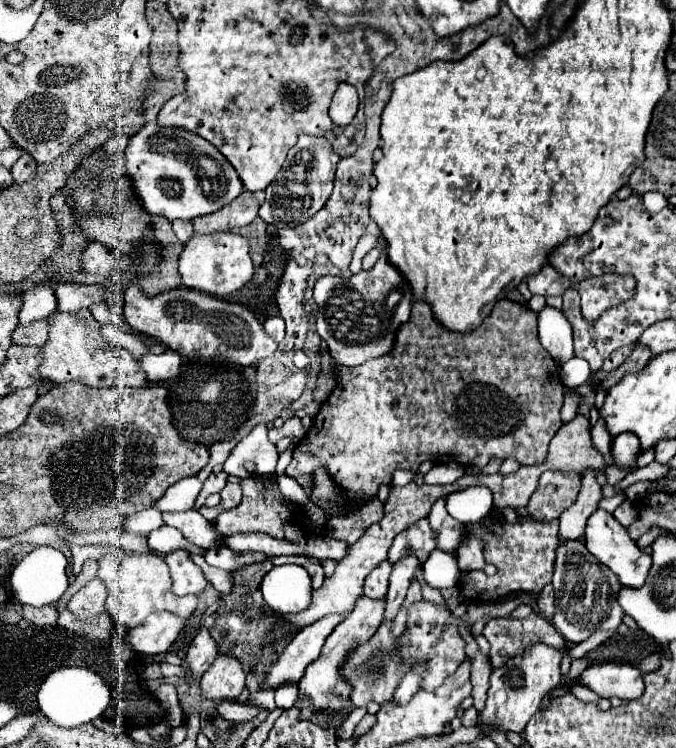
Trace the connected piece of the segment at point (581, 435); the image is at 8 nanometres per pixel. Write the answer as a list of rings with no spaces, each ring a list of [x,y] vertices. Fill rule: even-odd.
[[[576,415],[572,421],[560,427],[560,437],[554,437],[550,443],[548,459],[540,465],[540,469],[554,471],[578,471],[582,473],[588,467],[606,467],[604,455],[594,447],[590,435],[590,419],[586,415]]]

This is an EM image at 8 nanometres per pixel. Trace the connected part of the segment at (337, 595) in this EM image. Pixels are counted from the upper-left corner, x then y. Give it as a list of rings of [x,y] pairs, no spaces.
[[[416,481],[408,483],[406,487],[392,487],[390,495],[388,495],[388,501],[384,503],[384,517],[382,517],[382,521],[378,521],[376,525],[370,525],[366,529],[366,533],[360,537],[360,541],[356,541],[350,547],[350,553],[338,563],[334,575],[328,577],[324,581],[324,585],[312,593],[314,599],[312,599],[308,609],[300,611],[300,613],[294,613],[294,615],[284,615],[288,625],[282,627],[282,629],[276,629],[276,635],[280,637],[280,635],[290,633],[290,631],[300,631],[304,625],[310,625],[316,619],[320,619],[324,615],[330,615],[330,613],[346,613],[346,611],[350,611],[354,607],[354,601],[362,595],[362,585],[364,585],[366,575],[378,563],[382,563],[388,557],[388,549],[390,549],[394,537],[400,531],[408,529],[418,519],[428,517],[430,507],[434,505],[434,501],[440,499],[440,497],[448,497],[450,493],[452,493],[452,485],[426,485],[426,483],[418,485]]]

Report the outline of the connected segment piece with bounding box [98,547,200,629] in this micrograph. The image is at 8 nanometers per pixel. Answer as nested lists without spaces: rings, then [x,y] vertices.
[[[106,549],[104,555],[98,559],[100,569],[98,577],[104,581],[108,599],[106,599],[106,611],[110,613],[112,621],[120,629],[132,629],[144,621],[154,611],[172,611],[180,617],[188,617],[196,611],[200,597],[176,597],[172,593],[172,579],[168,573],[168,565],[164,563],[162,555],[156,553],[132,553],[126,555],[120,549]]]

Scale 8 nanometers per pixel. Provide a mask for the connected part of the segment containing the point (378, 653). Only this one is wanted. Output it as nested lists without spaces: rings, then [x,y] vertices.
[[[412,579],[412,585],[404,599],[404,605],[400,607],[400,613],[394,617],[394,621],[384,621],[378,627],[378,631],[372,635],[372,639],[368,639],[364,645],[360,645],[360,649],[352,649],[352,653],[348,655],[348,661],[344,661],[344,679],[348,681],[348,685],[352,685],[350,701],[354,703],[354,707],[366,707],[368,701],[384,703],[394,697],[398,683],[408,673],[408,665],[404,665],[404,661],[400,661],[400,657],[396,657],[394,643],[398,643],[404,633],[404,625],[408,619],[408,605],[412,605],[412,601],[422,601],[422,599],[424,597],[422,597],[420,583],[416,579]]]

